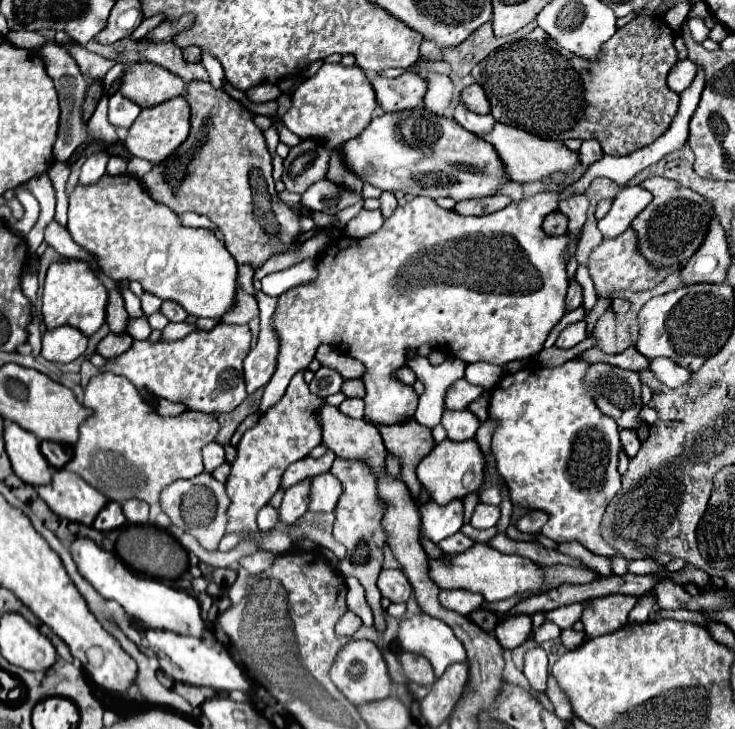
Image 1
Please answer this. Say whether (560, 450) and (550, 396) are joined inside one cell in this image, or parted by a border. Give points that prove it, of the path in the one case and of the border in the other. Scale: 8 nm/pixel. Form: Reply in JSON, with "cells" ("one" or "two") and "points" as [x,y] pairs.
{"cells":"one","points":[[542,411]]}

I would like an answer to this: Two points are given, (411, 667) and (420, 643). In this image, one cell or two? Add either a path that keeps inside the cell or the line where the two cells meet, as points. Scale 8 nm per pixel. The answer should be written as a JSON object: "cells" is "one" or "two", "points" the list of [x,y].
{"cells":"two","points":[[400,651],[423,655],[426,659],[428,659],[428,661],[430,661],[431,666],[434,668],[434,673],[436,674],[437,678]]}

